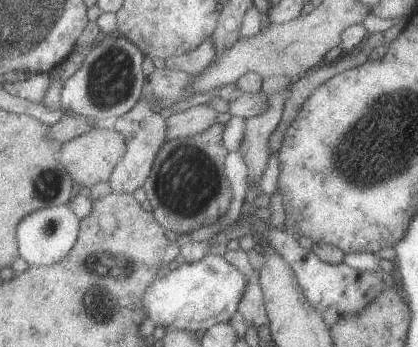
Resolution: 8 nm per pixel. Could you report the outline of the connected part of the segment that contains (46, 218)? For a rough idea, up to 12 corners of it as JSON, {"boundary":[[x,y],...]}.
{"boundary":[[49,207],[22,221],[21,256],[55,266],[79,242],[83,219]]}

